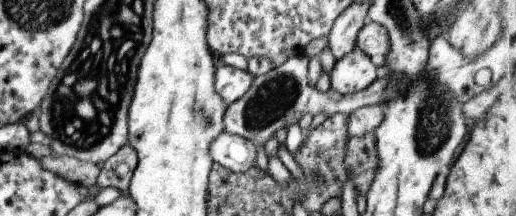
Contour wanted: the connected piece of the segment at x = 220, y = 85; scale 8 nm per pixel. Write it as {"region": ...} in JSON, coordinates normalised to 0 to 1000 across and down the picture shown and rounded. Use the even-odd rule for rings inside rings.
{"region":[[[428,292],[421,301],[417,329],[417,407],[438,486],[448,491],[486,407],[490,361],[494,352],[479,324],[452,315]]]}

